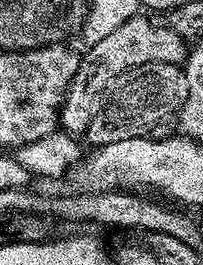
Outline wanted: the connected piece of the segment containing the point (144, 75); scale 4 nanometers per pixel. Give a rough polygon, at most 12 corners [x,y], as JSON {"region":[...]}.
{"region":[[176,64],[124,70],[103,122],[85,135],[117,140],[174,135],[187,80]]}

